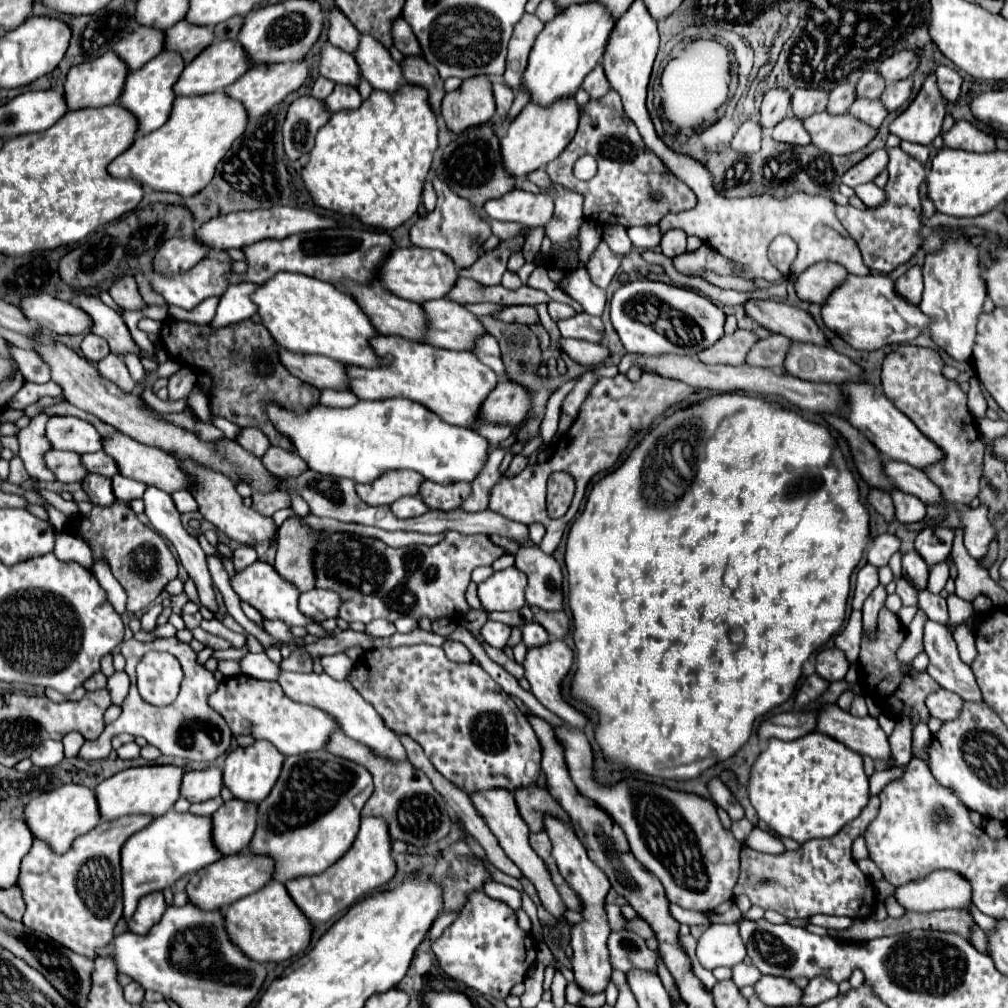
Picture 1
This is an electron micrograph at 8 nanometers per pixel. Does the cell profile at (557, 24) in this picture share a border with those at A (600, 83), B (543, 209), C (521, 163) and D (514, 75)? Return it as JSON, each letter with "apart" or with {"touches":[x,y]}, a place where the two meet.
{"A":{"touches":[588,73]},"B":"apart","C":{"touches":[552,105]},"D":{"touches":[528,56]}}

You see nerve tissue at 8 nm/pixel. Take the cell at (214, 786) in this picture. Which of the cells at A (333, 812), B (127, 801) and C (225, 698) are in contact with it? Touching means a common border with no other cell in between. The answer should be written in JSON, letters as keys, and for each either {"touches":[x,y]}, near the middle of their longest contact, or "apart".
{"A":"apart","B":{"touches":[180,784]},"C":"apart"}

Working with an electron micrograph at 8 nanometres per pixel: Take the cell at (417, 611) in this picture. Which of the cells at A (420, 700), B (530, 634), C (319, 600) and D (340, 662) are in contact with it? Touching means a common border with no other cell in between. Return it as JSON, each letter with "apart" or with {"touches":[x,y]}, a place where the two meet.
{"A":"apart","B":"apart","C":{"touches":[336,592]},"D":"apart"}

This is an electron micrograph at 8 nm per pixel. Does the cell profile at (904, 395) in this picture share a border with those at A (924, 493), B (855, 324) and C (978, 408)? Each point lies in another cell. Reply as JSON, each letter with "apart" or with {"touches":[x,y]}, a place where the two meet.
{"A":{"touches":[935,483]},"B":{"touches":[900,343]},"C":{"touches":[968,407]}}

